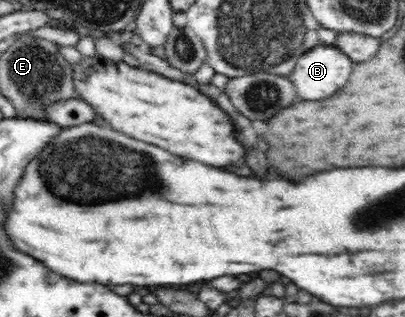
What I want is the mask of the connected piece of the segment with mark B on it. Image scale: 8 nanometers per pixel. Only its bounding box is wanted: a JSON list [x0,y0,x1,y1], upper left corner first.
[288,44,352,101]

